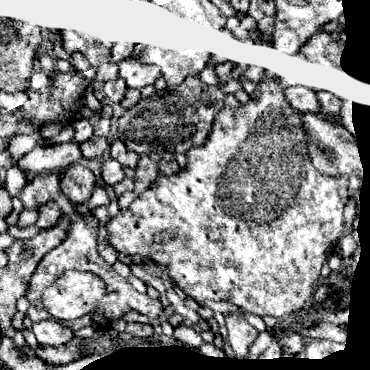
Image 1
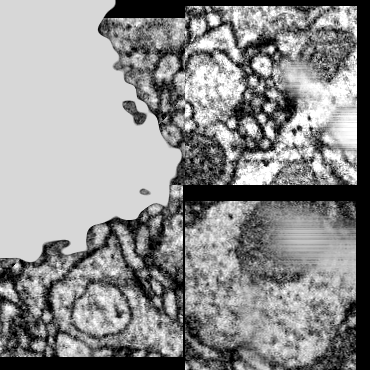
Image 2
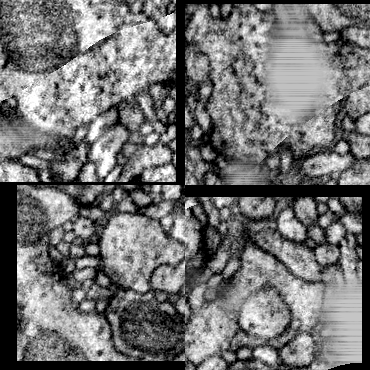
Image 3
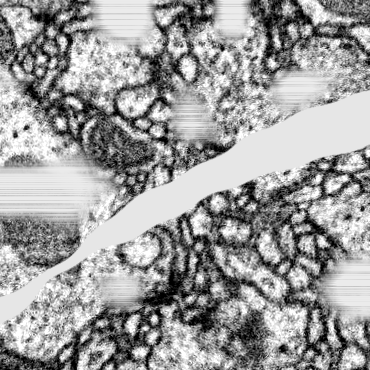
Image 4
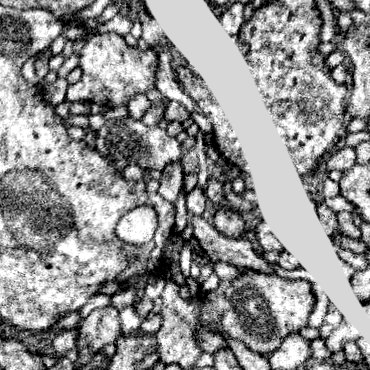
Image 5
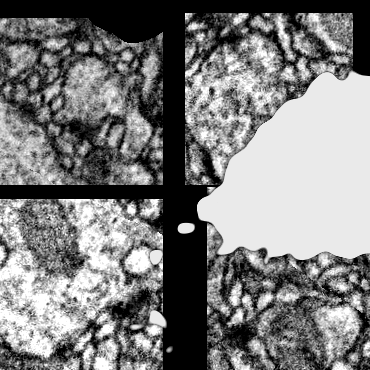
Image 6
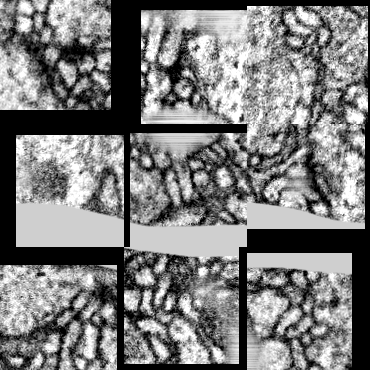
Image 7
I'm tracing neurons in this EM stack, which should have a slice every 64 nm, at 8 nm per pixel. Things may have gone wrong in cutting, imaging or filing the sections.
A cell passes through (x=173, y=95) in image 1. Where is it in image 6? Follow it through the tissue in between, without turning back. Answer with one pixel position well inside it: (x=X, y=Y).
(x=135, y=176)

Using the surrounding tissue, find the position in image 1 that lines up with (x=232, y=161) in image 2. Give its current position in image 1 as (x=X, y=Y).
(x=206, y=116)

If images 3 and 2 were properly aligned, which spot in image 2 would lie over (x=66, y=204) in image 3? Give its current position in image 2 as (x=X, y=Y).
(x=280, y=38)

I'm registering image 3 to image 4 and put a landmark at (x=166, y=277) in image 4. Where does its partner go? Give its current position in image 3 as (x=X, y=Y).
(x=189, y=249)

